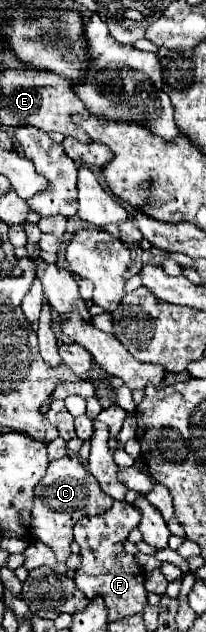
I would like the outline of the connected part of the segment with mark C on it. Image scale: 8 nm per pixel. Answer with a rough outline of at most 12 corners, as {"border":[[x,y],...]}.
{"border":[[76,456],[48,464],[32,534],[66,562],[72,526],[112,506]]}

